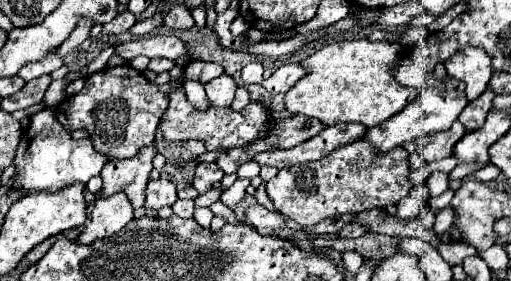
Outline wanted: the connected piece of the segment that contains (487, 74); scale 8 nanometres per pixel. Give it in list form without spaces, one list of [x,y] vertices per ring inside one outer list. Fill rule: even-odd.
[[[461,48],[461,52],[455,52],[445,62],[445,68],[449,76],[467,84],[465,92],[469,100],[475,100],[481,92],[485,92],[493,74],[489,54],[481,52],[481,48]]]

